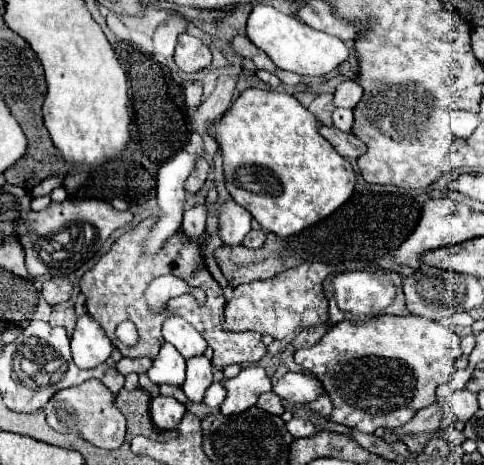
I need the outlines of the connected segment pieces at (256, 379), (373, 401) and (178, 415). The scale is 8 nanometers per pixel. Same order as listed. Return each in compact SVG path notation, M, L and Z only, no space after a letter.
M262 366L242 368L242 372L236 378L224 378L224 386L228 390L226 400L220 406L220 412L224 416L242 414L244 410L256 404L260 394L272 392L272 380Z
M378 316L370 322L338 322L310 348L294 352L294 360L310 370L332 398L330 420L352 426L360 432L374 432L376 428L400 428L414 418L414 414L436 400L436 388L448 382L456 358L462 354L460 340L442 324L420 316Z
M158 396L150 402L150 416L152 422L160 428L160 430L172 430L180 424L182 416L186 414L186 406L180 404L174 398L166 398L166 396Z

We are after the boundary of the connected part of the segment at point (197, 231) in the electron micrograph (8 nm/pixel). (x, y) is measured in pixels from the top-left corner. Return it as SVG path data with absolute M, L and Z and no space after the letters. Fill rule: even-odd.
M194 204L186 208L184 220L182 220L182 232L188 238L198 238L206 228L206 218L208 218L208 210L204 204Z

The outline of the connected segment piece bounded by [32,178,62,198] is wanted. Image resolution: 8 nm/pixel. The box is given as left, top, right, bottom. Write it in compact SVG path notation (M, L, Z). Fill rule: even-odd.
M46 178L44 182L40 182L40 184L32 190L32 196L34 196L34 198L48 196L56 186L62 186L62 180L60 180L60 178Z

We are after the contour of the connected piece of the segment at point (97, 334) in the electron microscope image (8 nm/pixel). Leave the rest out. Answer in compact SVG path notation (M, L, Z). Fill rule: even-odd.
M84 314L72 334L72 358L78 368L96 368L104 364L114 346L110 344L108 336L100 328L98 322L94 322L88 314Z

